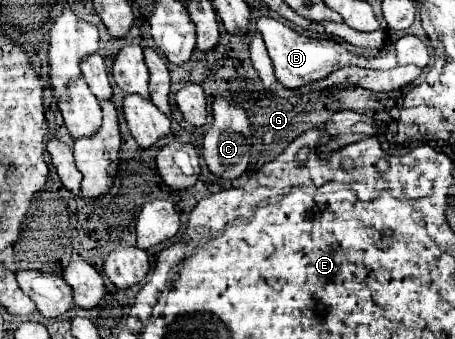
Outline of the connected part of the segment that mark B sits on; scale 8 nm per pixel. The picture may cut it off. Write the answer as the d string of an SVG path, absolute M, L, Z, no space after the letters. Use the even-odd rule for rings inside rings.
M260 16L254 26L266 42L266 50L272 58L276 78L280 84L284 84L286 88L300 88L300 86L306 86L306 84L326 76L326 56L322 56L322 40L320 38L304 36L304 34L296 32L294 28L286 26L284 22L268 18L268 16Z

